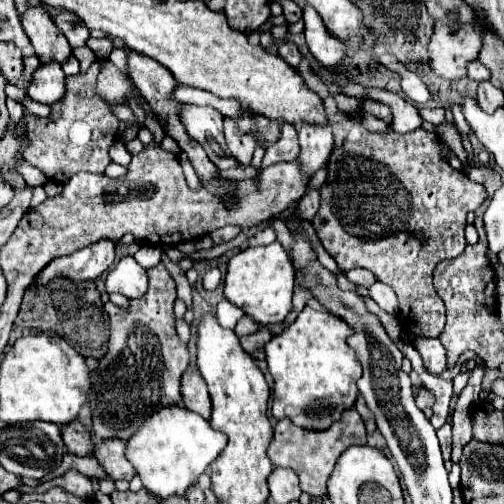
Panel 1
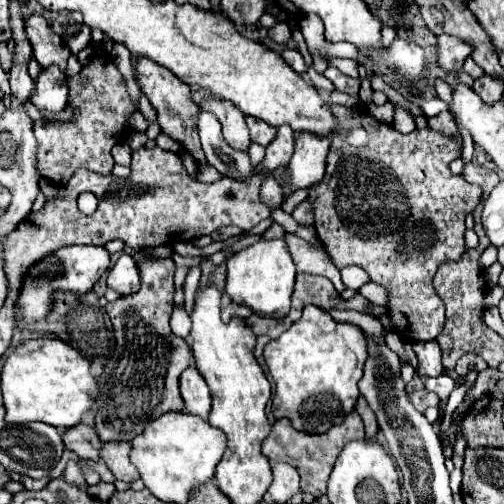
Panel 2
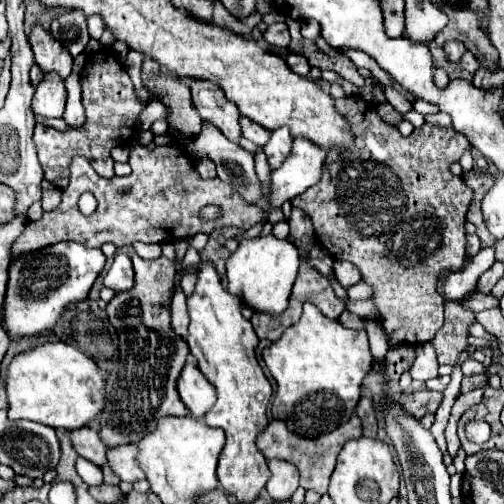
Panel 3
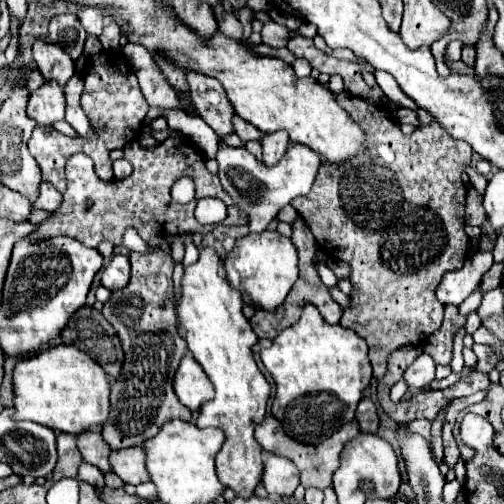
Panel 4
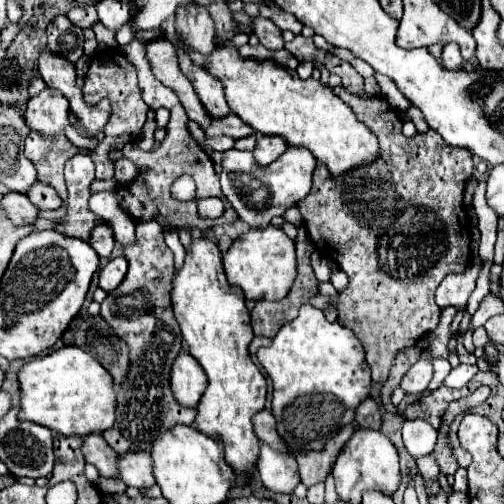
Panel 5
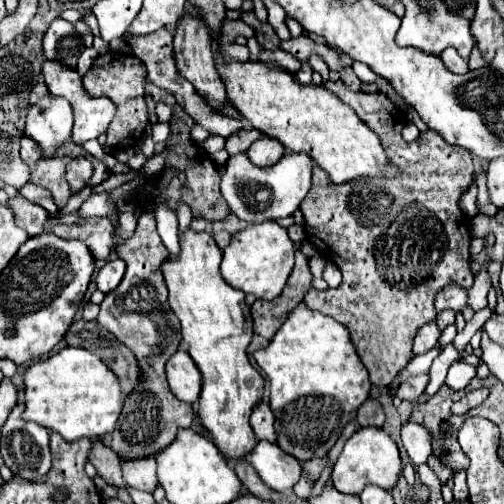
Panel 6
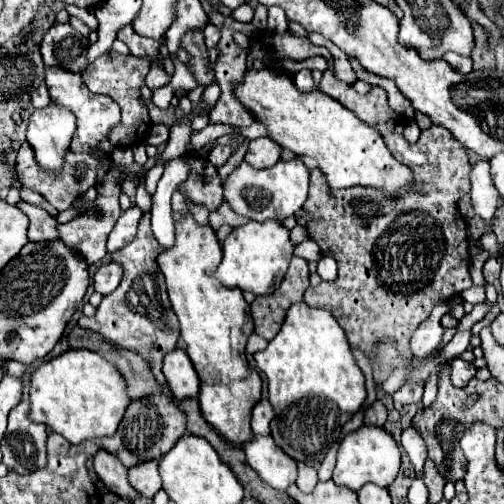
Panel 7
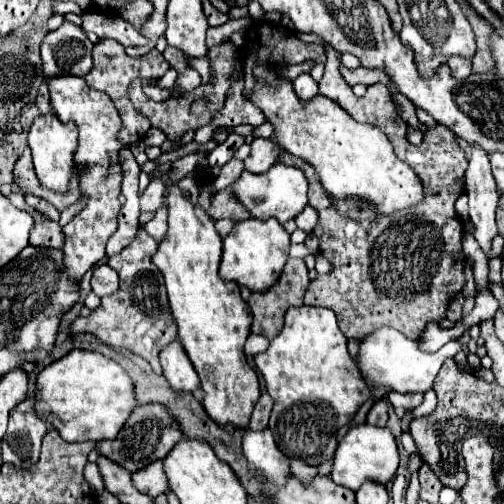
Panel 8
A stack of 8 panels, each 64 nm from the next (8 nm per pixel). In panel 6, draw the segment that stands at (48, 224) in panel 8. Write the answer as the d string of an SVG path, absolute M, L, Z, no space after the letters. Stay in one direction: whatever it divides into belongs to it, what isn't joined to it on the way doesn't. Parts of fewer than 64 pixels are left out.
M20 194L10 198L8 206L16 212L16 220L28 232L28 236L38 236L38 234L48 230L48 222L52 218L50 218L50 214L42 206L36 206L36 204L28 202Z

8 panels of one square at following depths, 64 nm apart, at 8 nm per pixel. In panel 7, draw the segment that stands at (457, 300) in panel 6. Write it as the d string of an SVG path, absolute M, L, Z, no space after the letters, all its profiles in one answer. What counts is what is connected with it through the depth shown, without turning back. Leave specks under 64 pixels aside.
M460 296L452 298L450 302L444 302L444 304L436 306L436 308L432 310L430 318L424 320L422 326L414 332L412 342L410 342L410 348L412 348L414 356L423 358L438 348L438 344L442 342L442 334L444 334L444 328L442 328L442 324L440 324L440 318L450 310L450 304L452 304L454 300L460 300Z

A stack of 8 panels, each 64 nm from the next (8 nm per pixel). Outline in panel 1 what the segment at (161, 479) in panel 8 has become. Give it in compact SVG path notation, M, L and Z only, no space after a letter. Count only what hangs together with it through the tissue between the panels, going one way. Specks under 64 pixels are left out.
M102 440L96 444L96 460L108 472L112 480L132 480L136 476L134 466L126 458L126 442L124 440Z

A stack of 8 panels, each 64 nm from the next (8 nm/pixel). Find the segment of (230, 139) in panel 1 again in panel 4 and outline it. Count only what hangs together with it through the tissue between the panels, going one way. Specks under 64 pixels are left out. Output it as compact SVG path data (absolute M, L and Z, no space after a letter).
M186 70L186 80L190 84L190 96L198 110L198 116L218 134L226 136L232 132L230 118L234 108L226 98L222 84L216 78L204 76L194 70Z

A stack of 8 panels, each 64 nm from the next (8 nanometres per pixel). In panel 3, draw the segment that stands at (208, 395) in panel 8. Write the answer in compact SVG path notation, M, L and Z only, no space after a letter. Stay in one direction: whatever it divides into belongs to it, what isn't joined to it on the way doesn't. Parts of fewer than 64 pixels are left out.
M202 260L196 268L196 286L186 300L188 304L188 336L192 356L196 358L202 374L216 388L216 404L204 414L208 426L218 426L226 432L226 446L218 460L218 480L226 492L240 502L252 502L270 478L266 458L256 446L258 432L268 424L266 408L272 396L272 386L256 360L258 336L252 324L240 314L242 300L228 292L216 272L214 262Z

